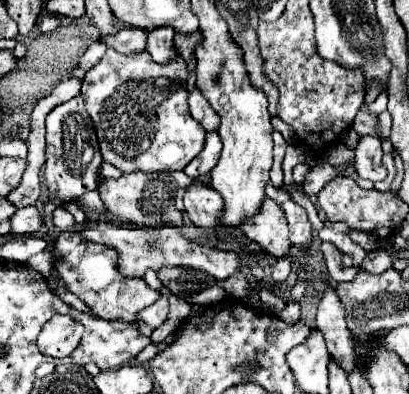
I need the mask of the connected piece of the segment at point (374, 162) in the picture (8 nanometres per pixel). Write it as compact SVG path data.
M362 136L356 148L356 172L363 179L378 182L386 178L386 166L382 164L382 140L376 136Z

